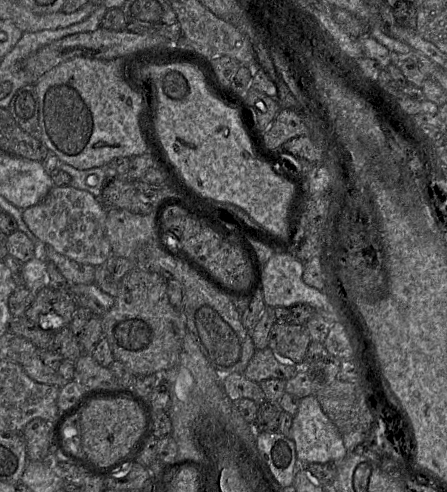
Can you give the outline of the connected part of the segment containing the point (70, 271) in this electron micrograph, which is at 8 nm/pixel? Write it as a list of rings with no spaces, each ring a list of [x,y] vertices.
[[[44,246],[39,254],[56,265],[60,273],[71,284],[92,284],[94,283],[96,268],[89,264],[81,264],[68,257],[57,253],[51,246]]]

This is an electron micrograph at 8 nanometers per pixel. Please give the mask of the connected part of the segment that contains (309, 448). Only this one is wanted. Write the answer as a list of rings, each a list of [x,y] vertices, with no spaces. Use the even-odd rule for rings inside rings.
[[[315,394],[301,398],[298,411],[293,417],[289,438],[295,444],[299,466],[307,466],[313,463],[341,462],[348,455],[340,431],[324,413]]]

